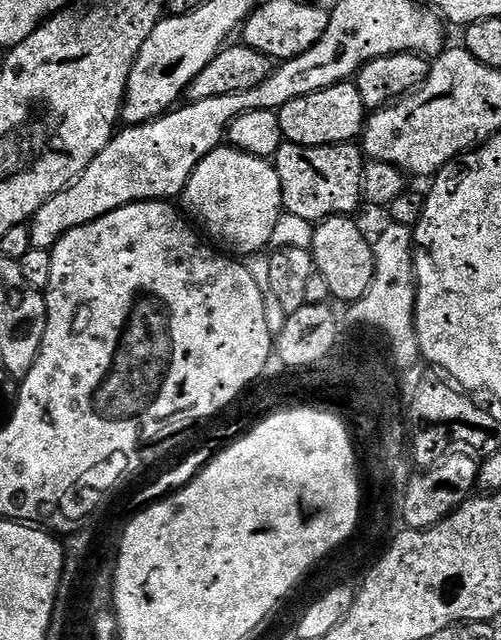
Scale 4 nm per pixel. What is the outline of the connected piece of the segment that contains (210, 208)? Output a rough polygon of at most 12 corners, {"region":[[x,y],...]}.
{"region":[[216,147],[183,199],[218,248],[268,248],[283,213],[269,159]]}

